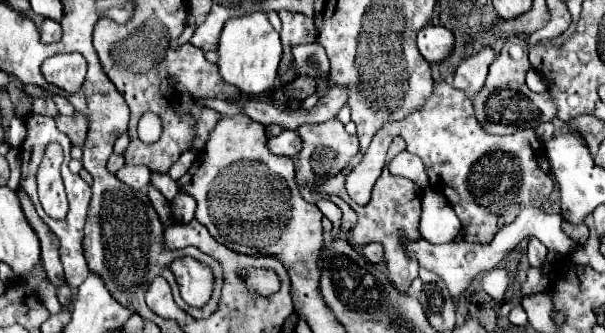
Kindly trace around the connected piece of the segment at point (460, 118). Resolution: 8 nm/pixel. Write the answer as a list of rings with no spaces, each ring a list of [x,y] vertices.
[[[444,80],[434,82],[434,90],[430,98],[426,98],[422,108],[408,114],[398,124],[402,132],[400,136],[406,140],[406,150],[422,158],[426,172],[430,176],[432,188],[436,188],[438,192],[444,192],[450,198],[448,202],[456,210],[466,230],[466,242],[480,242],[480,244],[490,242],[502,226],[514,222],[514,218],[530,202],[534,192],[542,190],[544,202],[548,200],[548,194],[552,192],[554,182],[548,170],[548,158],[534,130],[520,130],[512,136],[486,134],[480,122],[474,118],[472,100],[462,90],[454,90],[454,86]]]

